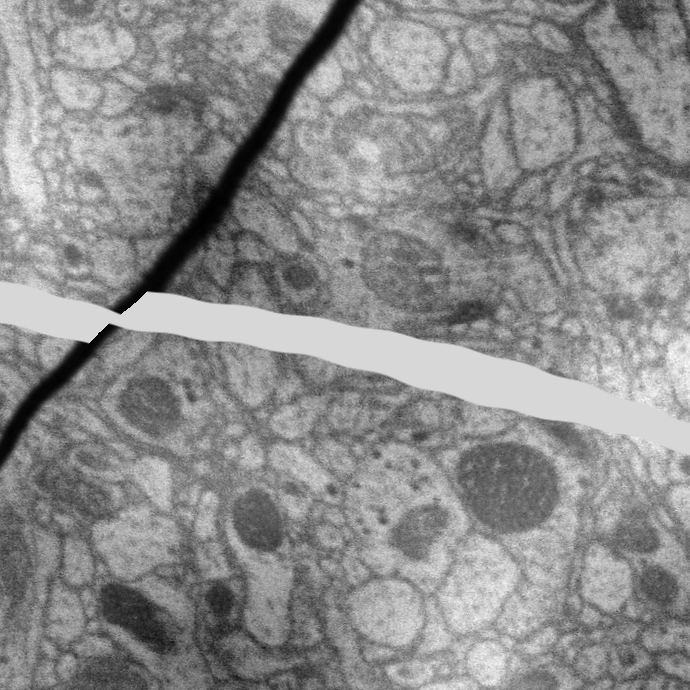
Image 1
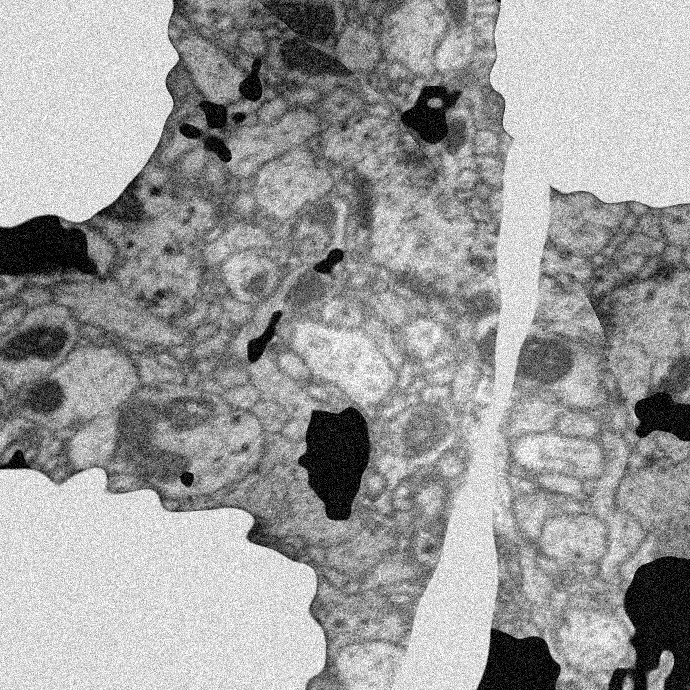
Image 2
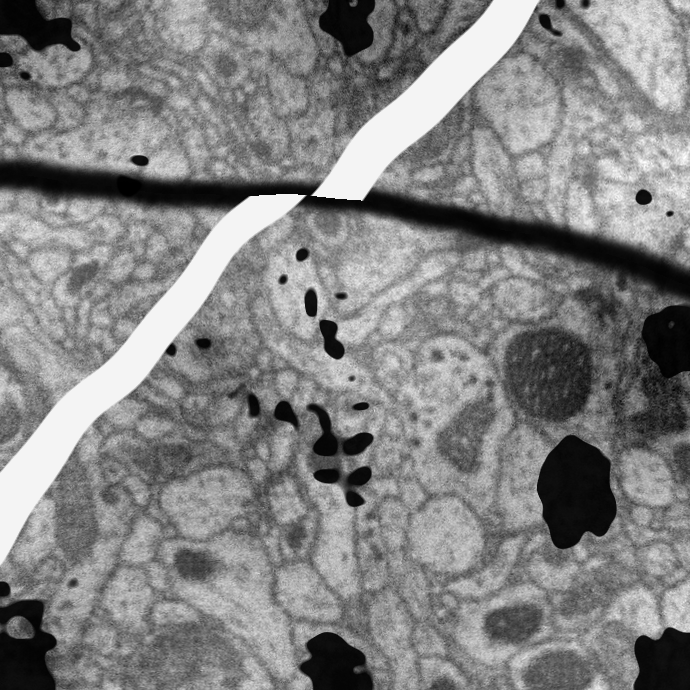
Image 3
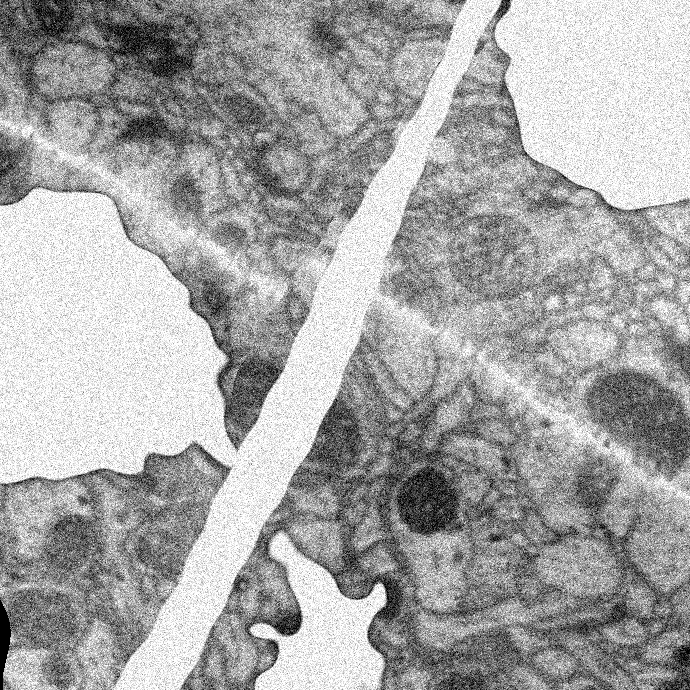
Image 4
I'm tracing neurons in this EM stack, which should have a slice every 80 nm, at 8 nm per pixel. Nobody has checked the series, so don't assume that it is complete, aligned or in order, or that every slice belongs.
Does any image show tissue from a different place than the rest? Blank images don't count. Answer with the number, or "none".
none

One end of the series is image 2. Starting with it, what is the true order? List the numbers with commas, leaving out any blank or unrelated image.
2, 3, 1, 4

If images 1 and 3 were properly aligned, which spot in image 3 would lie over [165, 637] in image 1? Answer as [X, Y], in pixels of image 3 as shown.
[246, 592]

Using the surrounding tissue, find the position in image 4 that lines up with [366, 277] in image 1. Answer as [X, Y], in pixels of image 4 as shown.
[463, 273]

